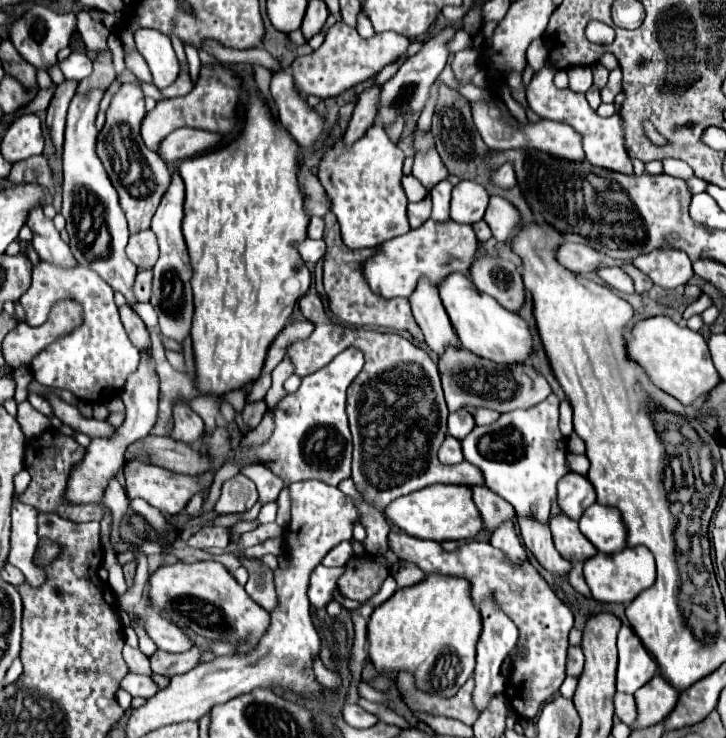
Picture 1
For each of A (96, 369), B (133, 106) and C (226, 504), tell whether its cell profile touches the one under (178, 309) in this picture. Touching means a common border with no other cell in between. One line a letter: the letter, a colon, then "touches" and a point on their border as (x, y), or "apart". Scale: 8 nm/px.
A: apart
B: touches (161, 198)
C: apart

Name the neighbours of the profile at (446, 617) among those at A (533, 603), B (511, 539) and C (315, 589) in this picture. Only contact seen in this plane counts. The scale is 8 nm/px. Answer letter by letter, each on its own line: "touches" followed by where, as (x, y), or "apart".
A: touches (463, 579)
B: apart
C: apart

